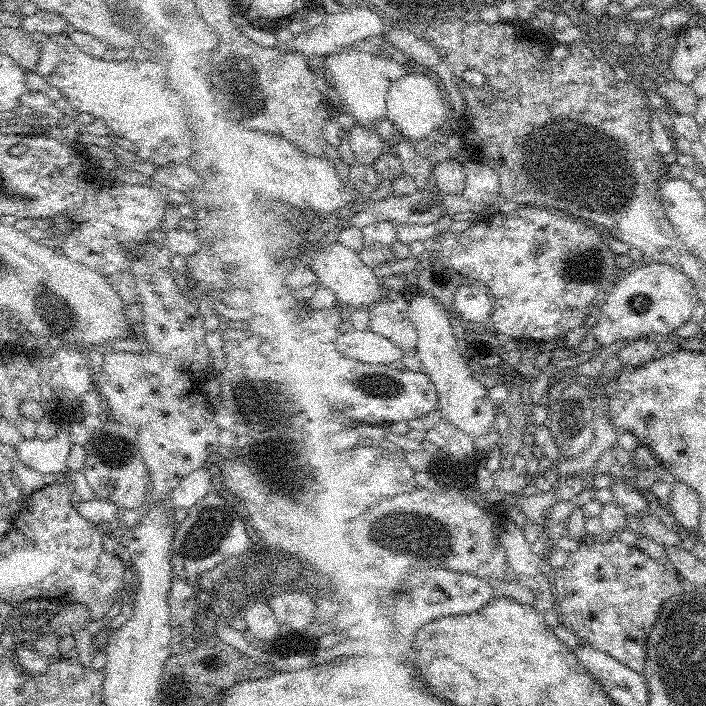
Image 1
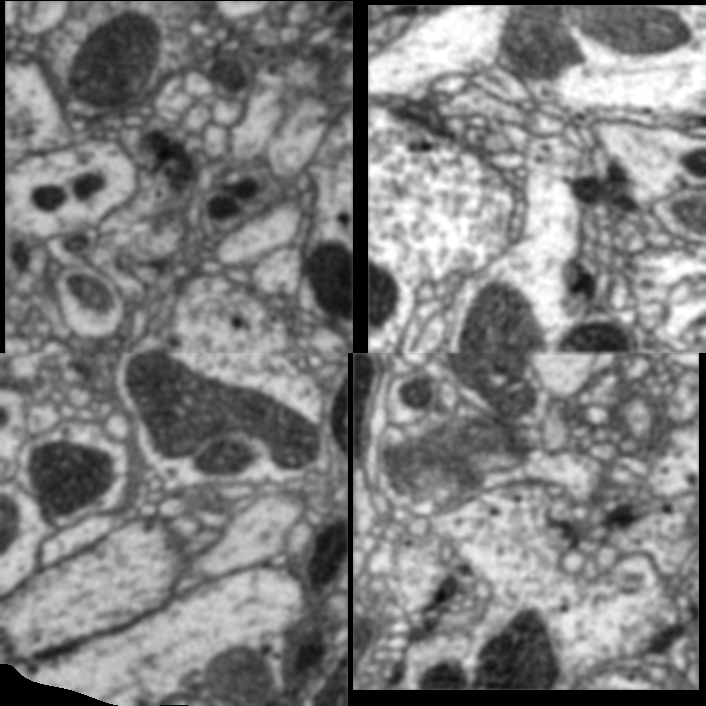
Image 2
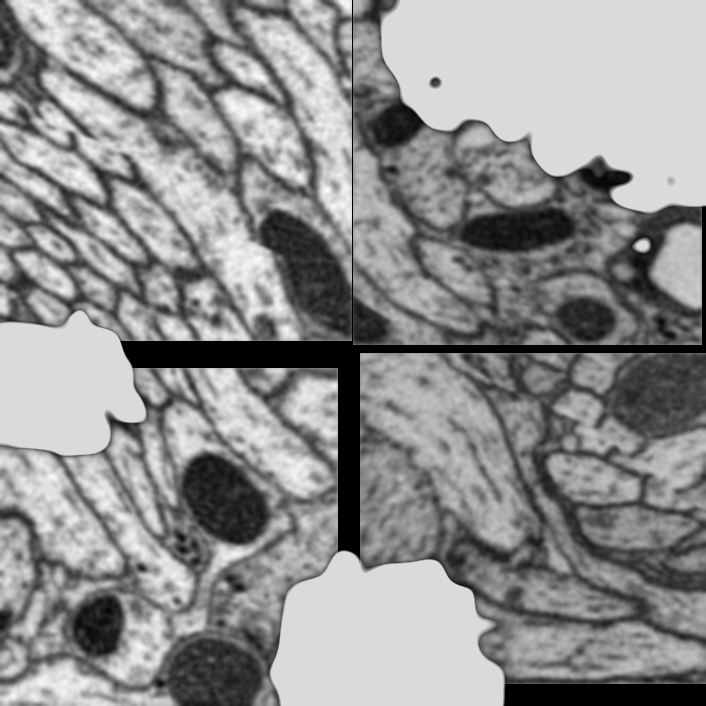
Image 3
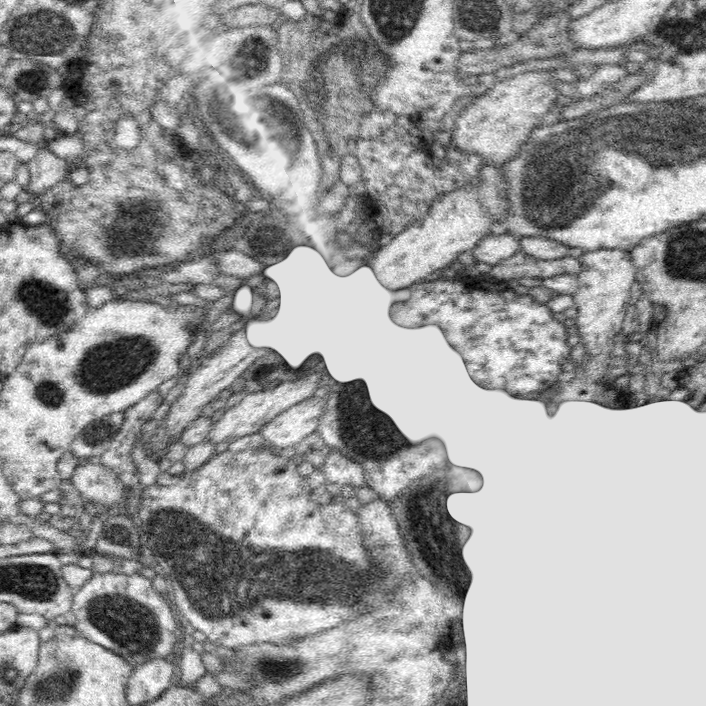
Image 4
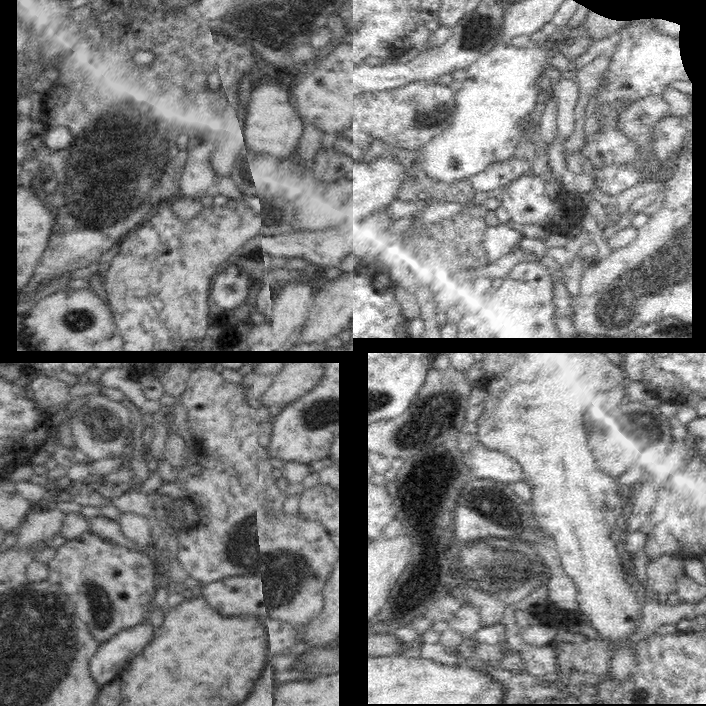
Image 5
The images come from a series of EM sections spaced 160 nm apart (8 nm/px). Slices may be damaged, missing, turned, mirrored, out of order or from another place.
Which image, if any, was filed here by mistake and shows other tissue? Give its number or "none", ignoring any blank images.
3

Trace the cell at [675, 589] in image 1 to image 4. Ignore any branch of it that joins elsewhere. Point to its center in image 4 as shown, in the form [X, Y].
[125, 614]

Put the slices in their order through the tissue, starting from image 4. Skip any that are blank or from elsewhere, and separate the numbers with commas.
4, 2, 5, 1

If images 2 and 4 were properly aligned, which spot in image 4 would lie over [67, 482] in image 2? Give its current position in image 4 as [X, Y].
[124, 634]

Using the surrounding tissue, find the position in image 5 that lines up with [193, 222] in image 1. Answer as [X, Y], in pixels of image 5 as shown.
[491, 216]

